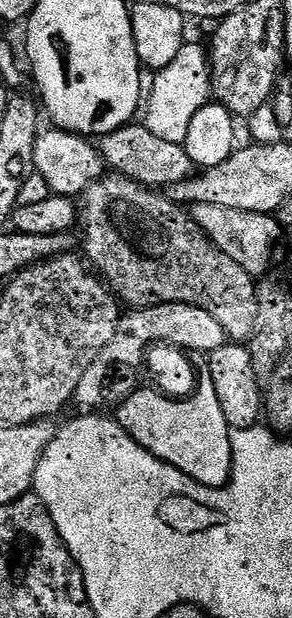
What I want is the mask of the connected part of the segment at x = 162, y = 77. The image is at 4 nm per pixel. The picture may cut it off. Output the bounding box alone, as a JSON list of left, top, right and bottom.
[145,43,212,144]

